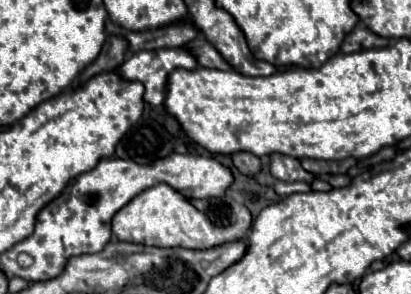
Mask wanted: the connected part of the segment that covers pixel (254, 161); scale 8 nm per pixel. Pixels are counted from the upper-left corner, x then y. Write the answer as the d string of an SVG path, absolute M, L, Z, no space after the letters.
M248 151L232 153L232 163L244 175L254 175L254 173L260 171L260 159L254 153L248 153Z

